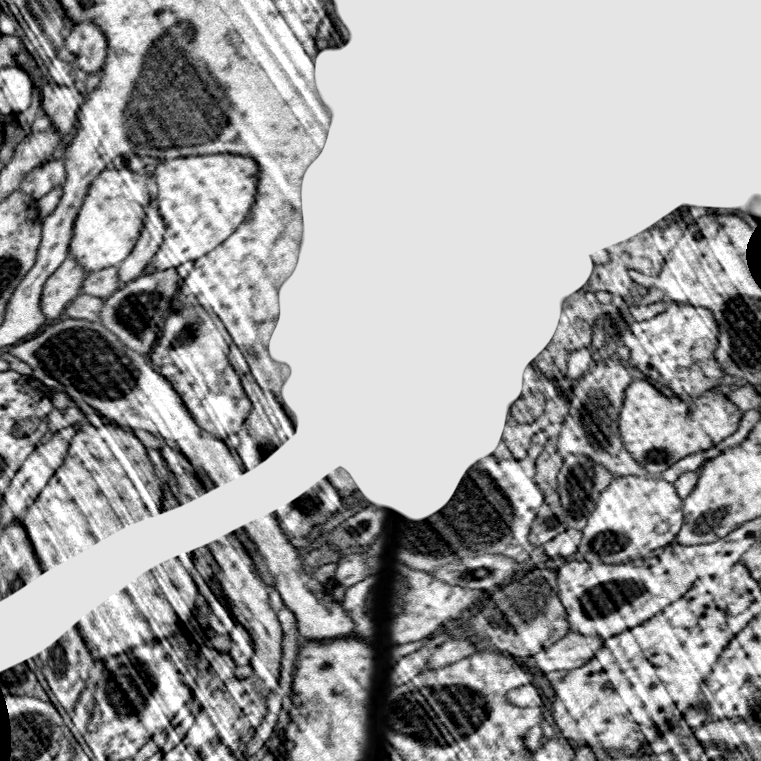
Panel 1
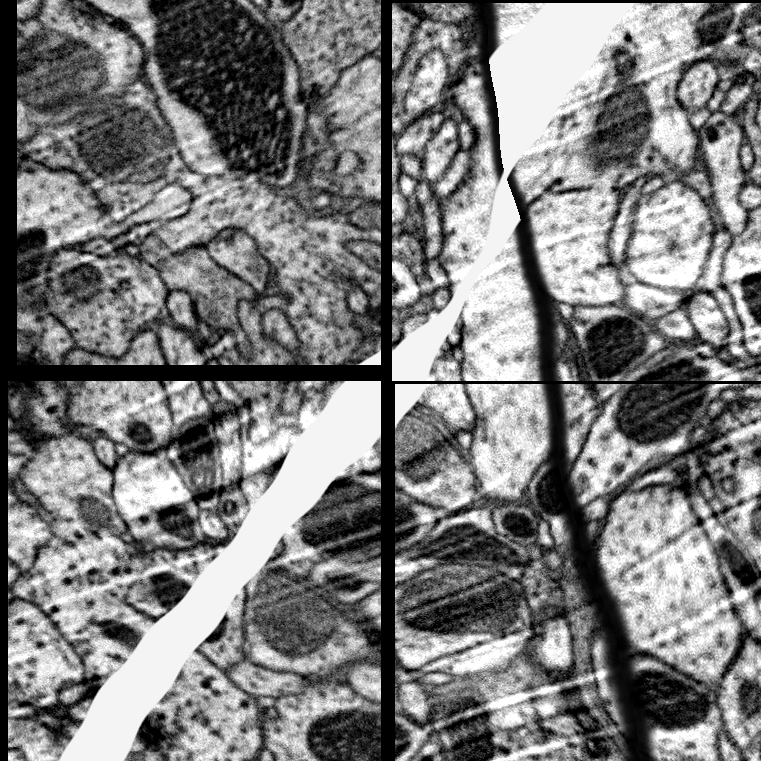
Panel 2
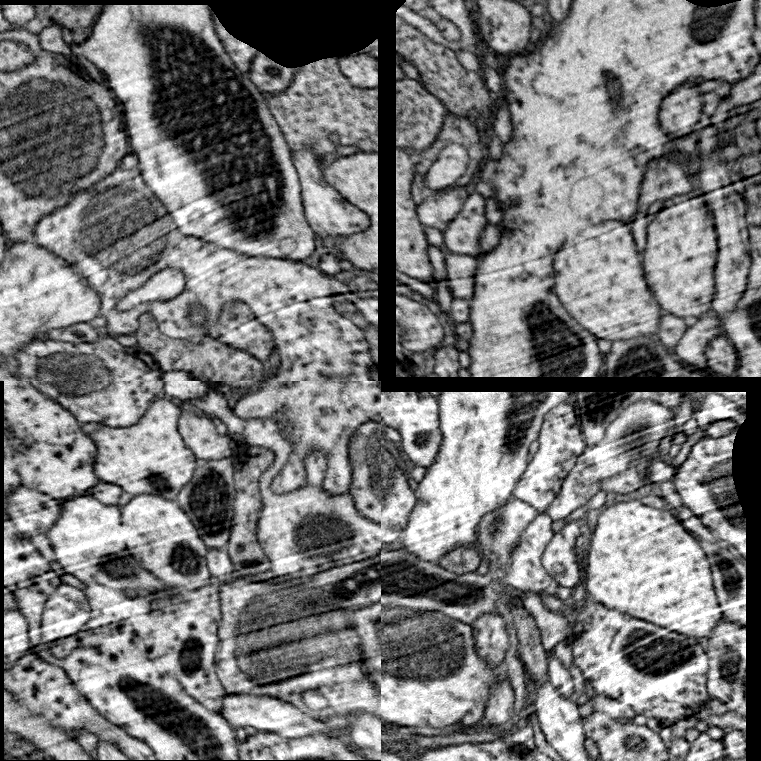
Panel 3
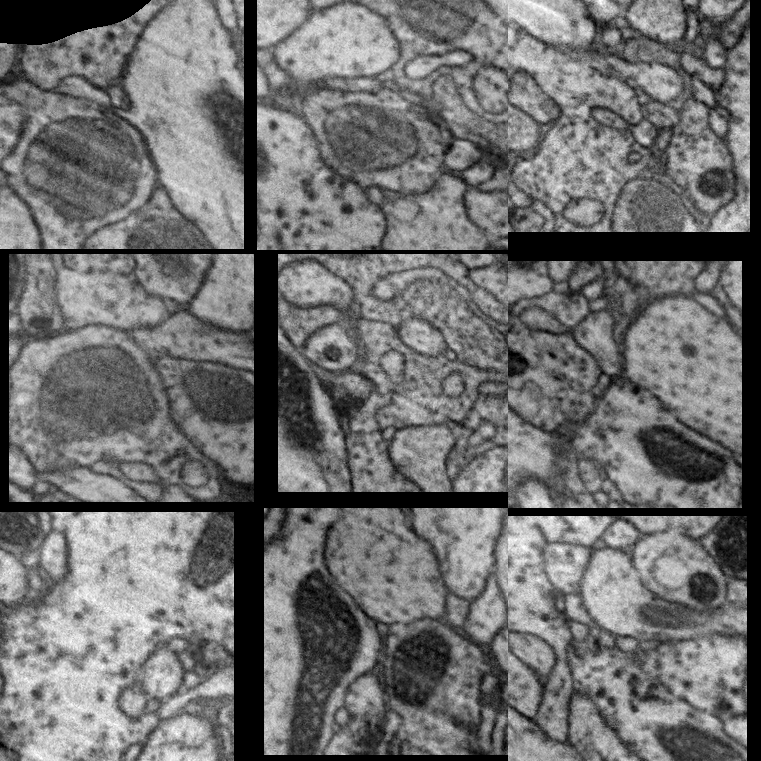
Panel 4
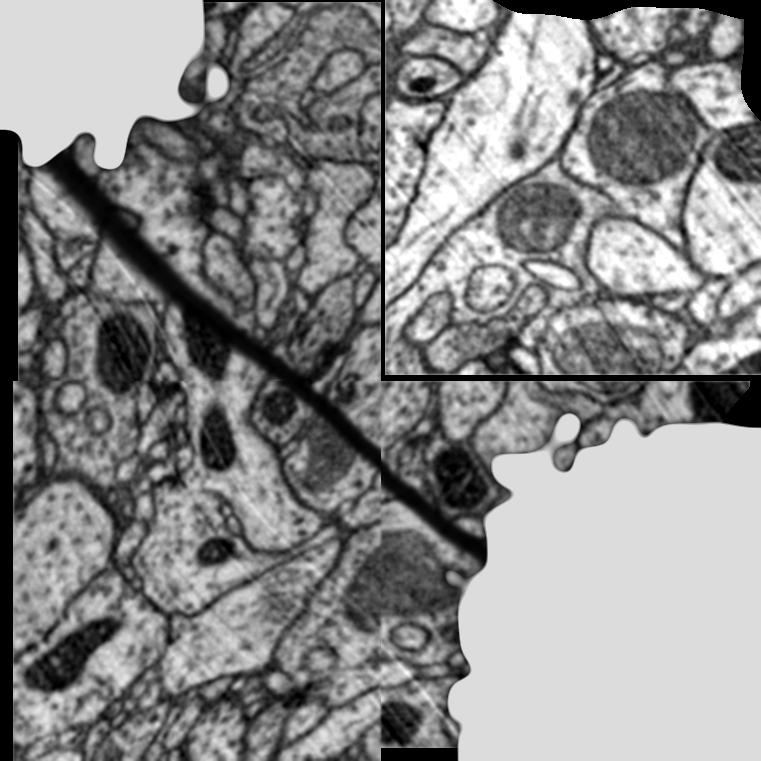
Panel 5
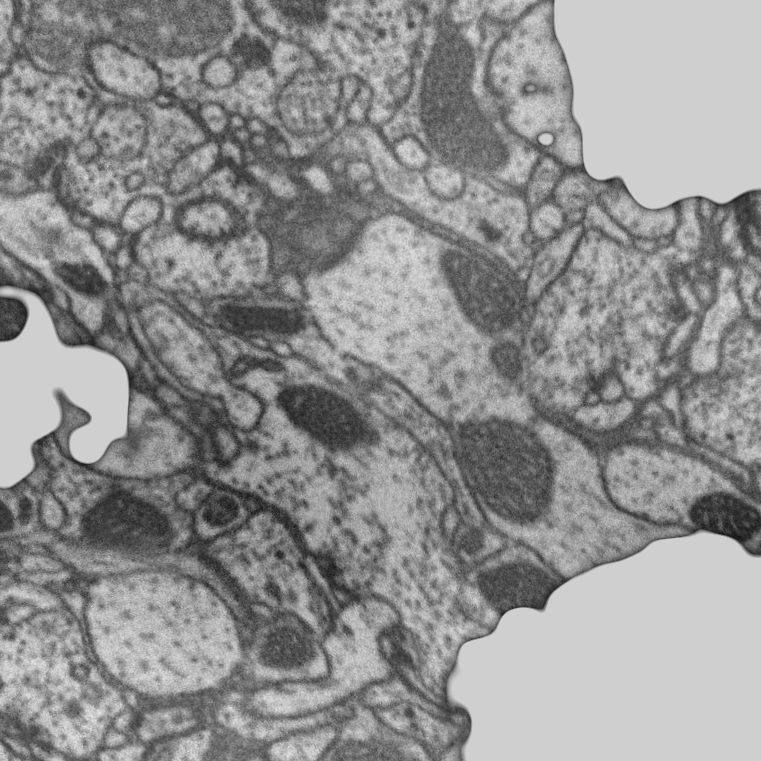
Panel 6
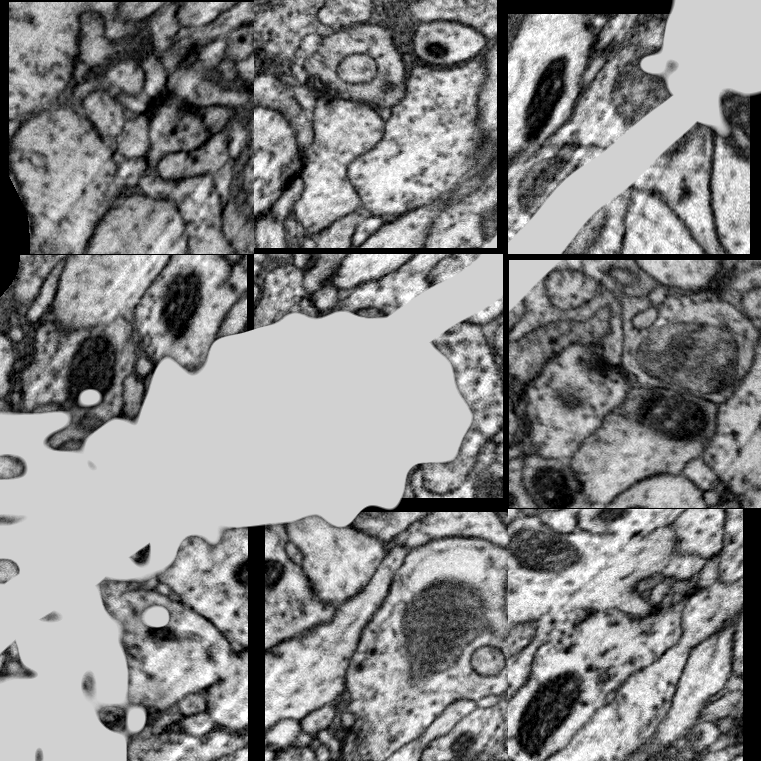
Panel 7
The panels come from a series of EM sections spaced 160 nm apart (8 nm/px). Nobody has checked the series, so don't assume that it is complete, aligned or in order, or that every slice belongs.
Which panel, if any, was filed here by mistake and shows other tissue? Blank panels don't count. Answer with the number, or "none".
6

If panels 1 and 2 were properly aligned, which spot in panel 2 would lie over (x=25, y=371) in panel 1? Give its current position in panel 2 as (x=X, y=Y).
(x=723, y=399)

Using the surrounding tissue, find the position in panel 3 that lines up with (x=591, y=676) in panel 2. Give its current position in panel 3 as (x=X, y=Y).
(x=525, y=694)

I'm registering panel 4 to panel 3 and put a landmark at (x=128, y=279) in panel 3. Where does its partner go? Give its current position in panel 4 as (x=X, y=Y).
(x=425, y=40)

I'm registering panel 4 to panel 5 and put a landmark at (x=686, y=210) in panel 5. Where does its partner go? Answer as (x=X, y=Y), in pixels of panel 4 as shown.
(x=45, y=242)

